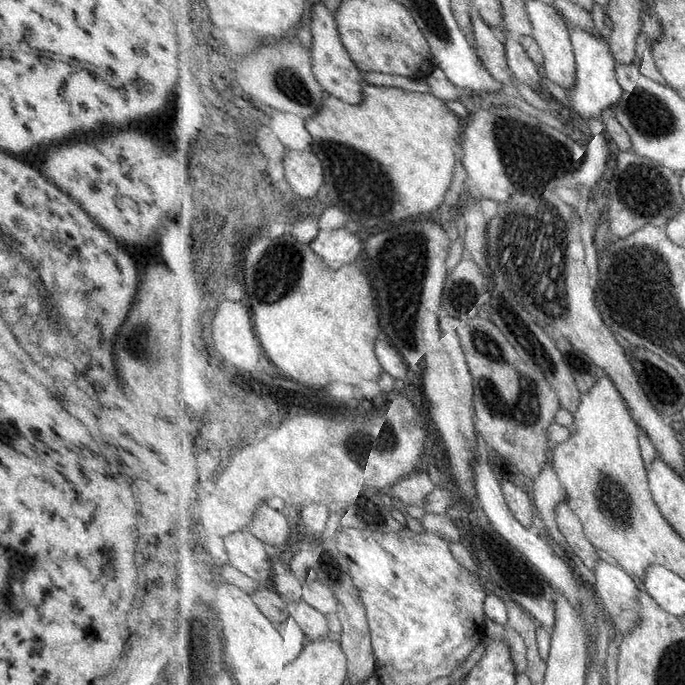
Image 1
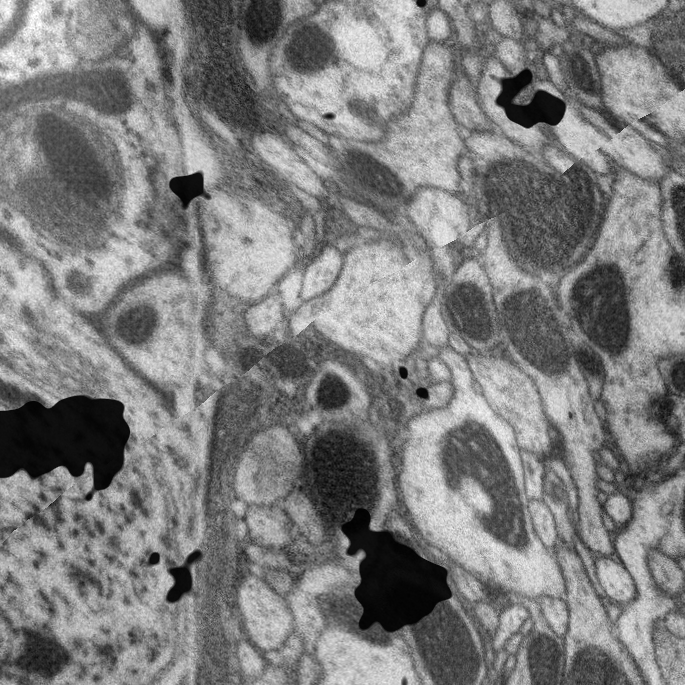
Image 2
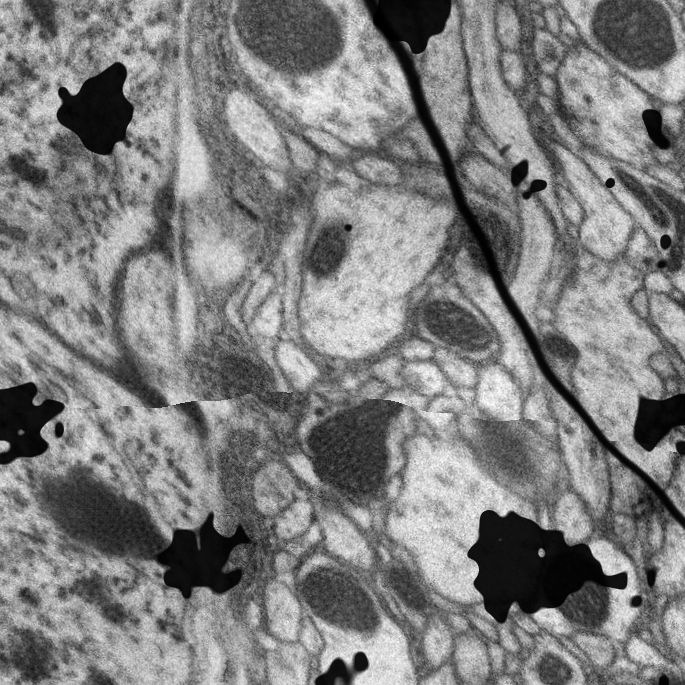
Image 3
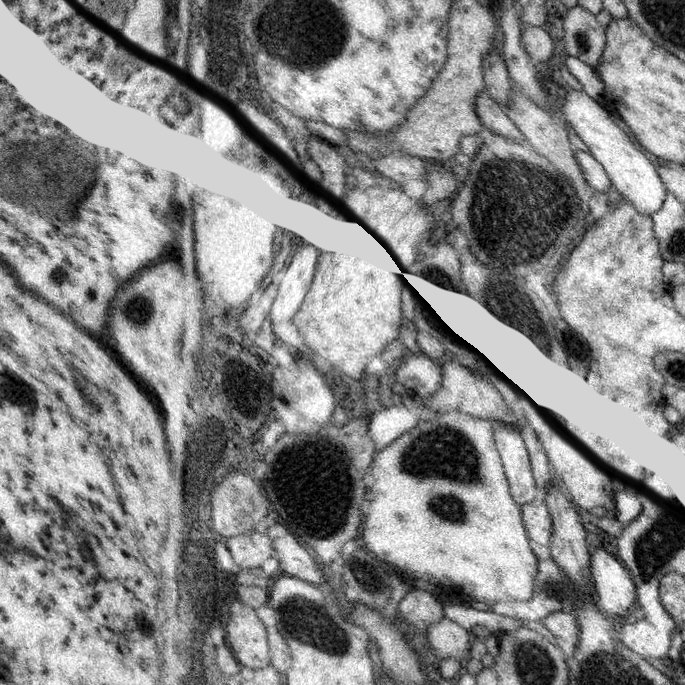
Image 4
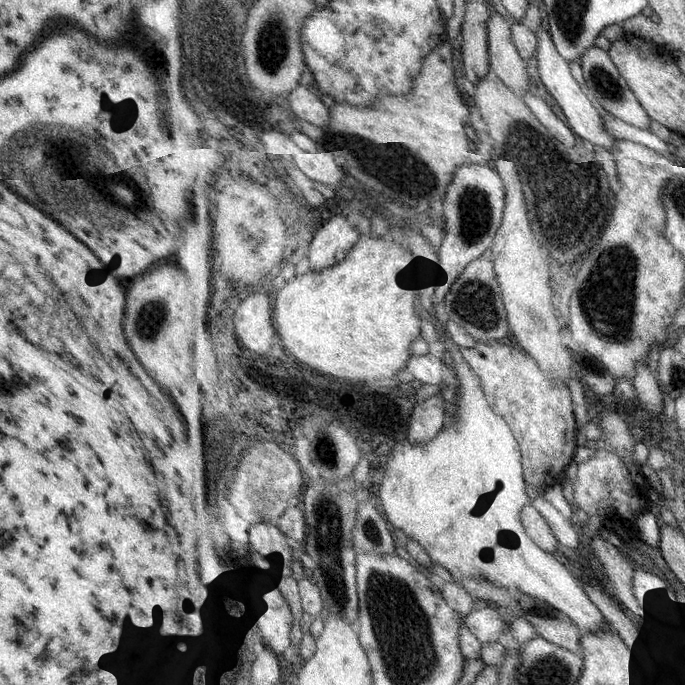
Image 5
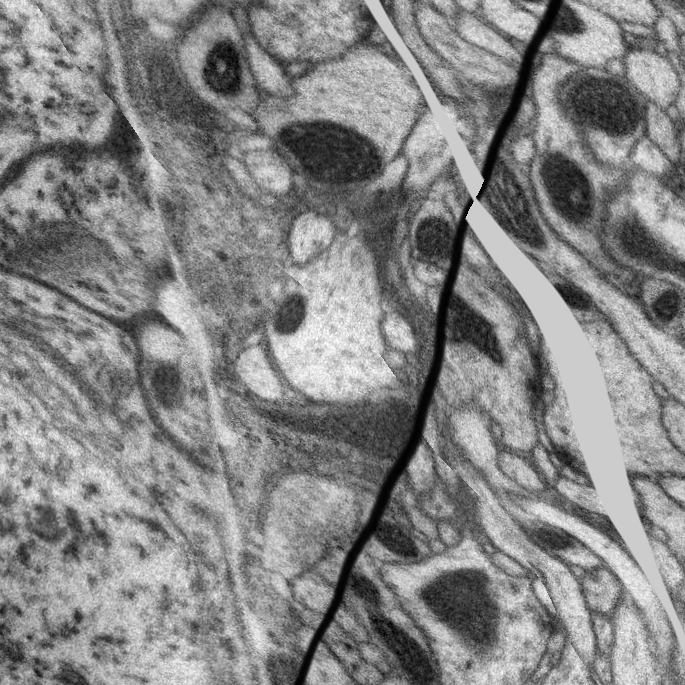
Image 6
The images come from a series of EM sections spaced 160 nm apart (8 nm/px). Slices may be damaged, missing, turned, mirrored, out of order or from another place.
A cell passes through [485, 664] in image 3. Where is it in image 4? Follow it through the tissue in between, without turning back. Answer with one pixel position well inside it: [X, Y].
[448, 640]

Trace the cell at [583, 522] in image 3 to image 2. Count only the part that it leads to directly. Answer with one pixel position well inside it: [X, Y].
[543, 517]

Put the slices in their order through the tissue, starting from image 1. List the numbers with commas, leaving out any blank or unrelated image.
1, 6, 5, 2, 4, 3

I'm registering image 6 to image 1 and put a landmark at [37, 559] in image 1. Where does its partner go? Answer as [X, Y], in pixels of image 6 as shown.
[89, 655]

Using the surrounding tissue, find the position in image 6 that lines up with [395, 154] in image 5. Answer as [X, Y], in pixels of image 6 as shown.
[335, 136]

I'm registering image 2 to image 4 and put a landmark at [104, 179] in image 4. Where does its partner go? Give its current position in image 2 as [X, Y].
[100, 172]

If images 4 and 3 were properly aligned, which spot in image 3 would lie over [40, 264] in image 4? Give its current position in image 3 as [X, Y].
[32, 254]

